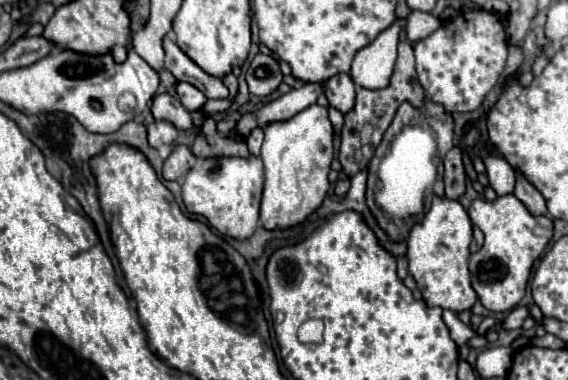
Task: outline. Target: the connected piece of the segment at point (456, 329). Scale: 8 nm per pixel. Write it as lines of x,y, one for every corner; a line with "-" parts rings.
443,310
443,322
447,324
447,328
449,328
449,332
451,332
451,338
459,344
459,347
461,344
465,344
467,340
471,340
473,336
478,335
473,328
465,326
465,324
457,318
457,314
451,312
451,310

